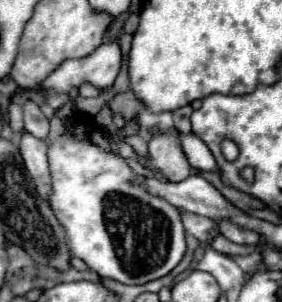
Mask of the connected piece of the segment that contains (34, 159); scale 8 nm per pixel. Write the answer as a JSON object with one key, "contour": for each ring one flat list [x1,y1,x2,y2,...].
{"contour":[[23,133,19,151,23,155,25,167,29,175,35,179,39,195,45,199,51,193,51,177,49,177,49,163,47,163,47,143,43,139,33,137,31,133]]}

